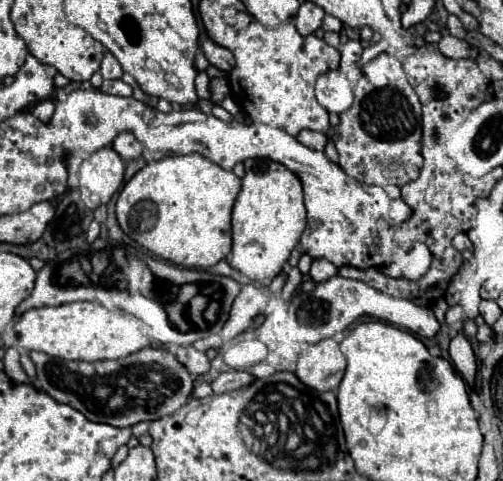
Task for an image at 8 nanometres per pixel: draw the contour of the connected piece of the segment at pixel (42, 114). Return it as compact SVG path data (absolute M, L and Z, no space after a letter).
M45 99L45 101L41 101L41 103L33 109L33 115L39 117L43 123L47 123L47 121L51 119L53 111L55 111L55 105L53 105L49 99Z

